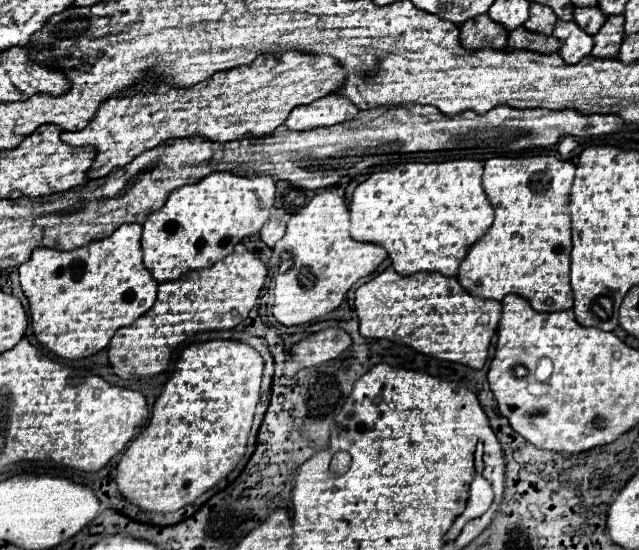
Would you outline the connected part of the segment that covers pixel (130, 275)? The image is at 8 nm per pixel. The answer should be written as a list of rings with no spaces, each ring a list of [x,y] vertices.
[[[128,223],[120,225],[110,237],[94,239],[86,247],[72,249],[72,251],[58,251],[48,247],[34,249],[32,257],[18,267],[20,273],[20,287],[30,305],[30,319],[36,339],[54,351],[58,357],[64,359],[82,359],[102,351],[114,333],[124,327],[132,325],[140,315],[144,315],[156,301],[158,281],[150,275],[150,271],[142,263],[142,225]]]

